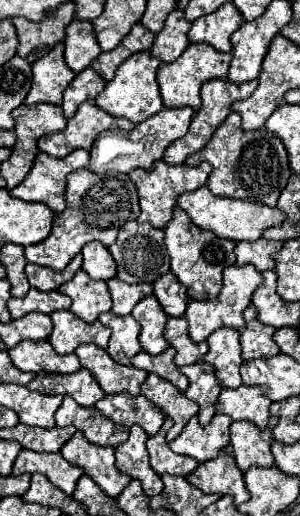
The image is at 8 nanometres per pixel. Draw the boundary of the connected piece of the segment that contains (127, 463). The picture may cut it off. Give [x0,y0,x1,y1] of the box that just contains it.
[115,426,163,498]

